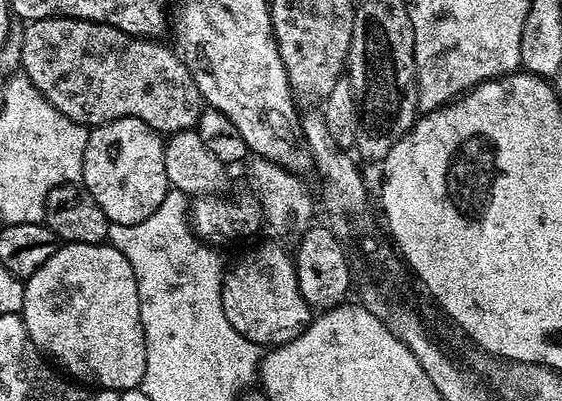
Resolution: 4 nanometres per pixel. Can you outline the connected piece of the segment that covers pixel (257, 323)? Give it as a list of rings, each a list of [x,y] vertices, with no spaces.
[[[264,243],[246,252],[223,276],[221,305],[228,323],[249,343],[282,346],[306,331],[314,313],[300,293],[297,266],[276,243]]]

